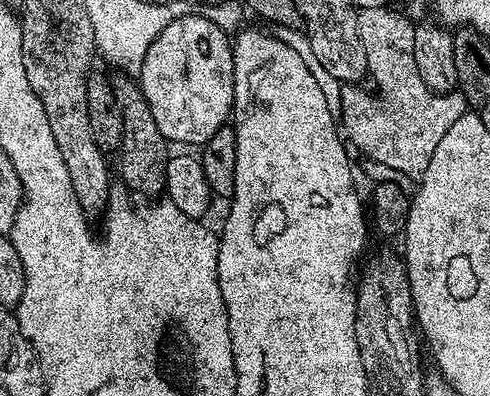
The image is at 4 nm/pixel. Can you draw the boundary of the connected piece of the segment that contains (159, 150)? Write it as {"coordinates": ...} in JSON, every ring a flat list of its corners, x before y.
{"coordinates":[[116,73,114,77,110,79,110,84,113,88,113,96,117,100,117,108,121,108,123,128,123,139,117,151,117,157,119,157,117,174,118,177,119,174,123,177,122,185,132,195,144,194,147,197,144,199,151,200,162,195,167,188,169,143,165,136,161,136,161,128,157,128,157,120,153,120,153,112,149,112,149,104,145,100,138,81,121,73]]}

